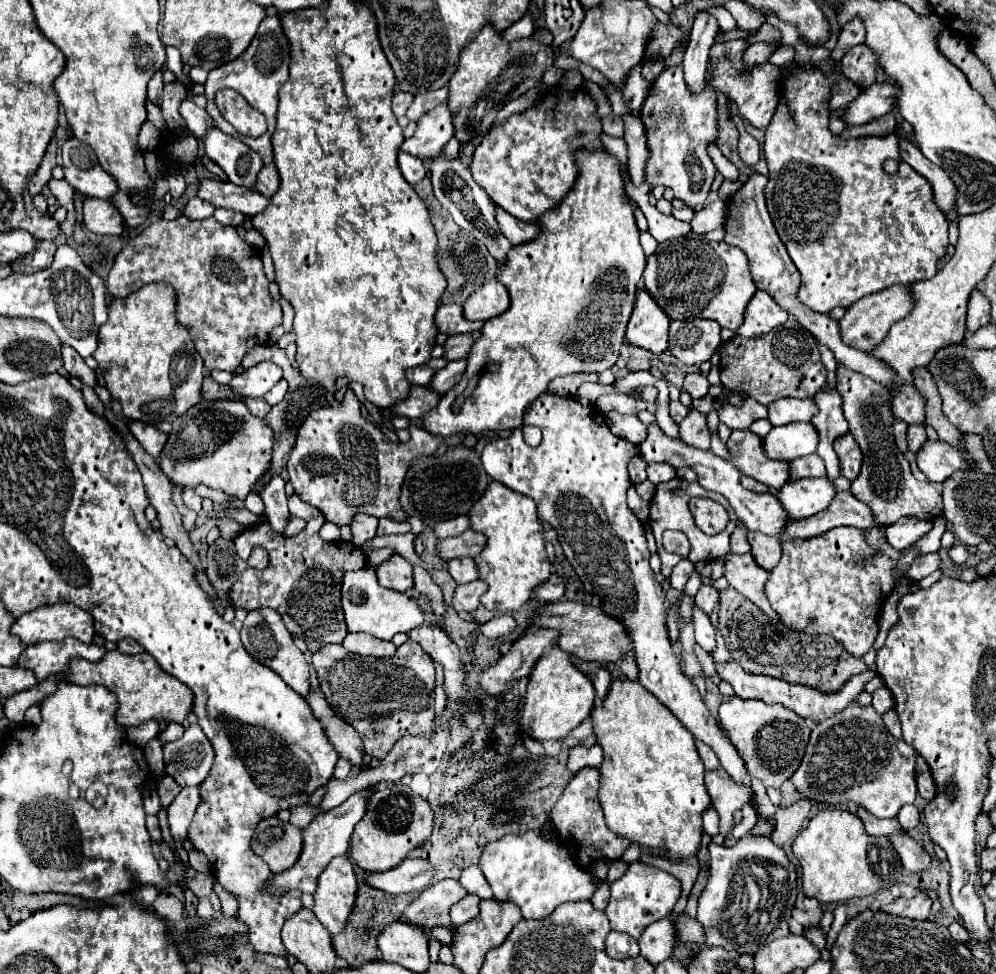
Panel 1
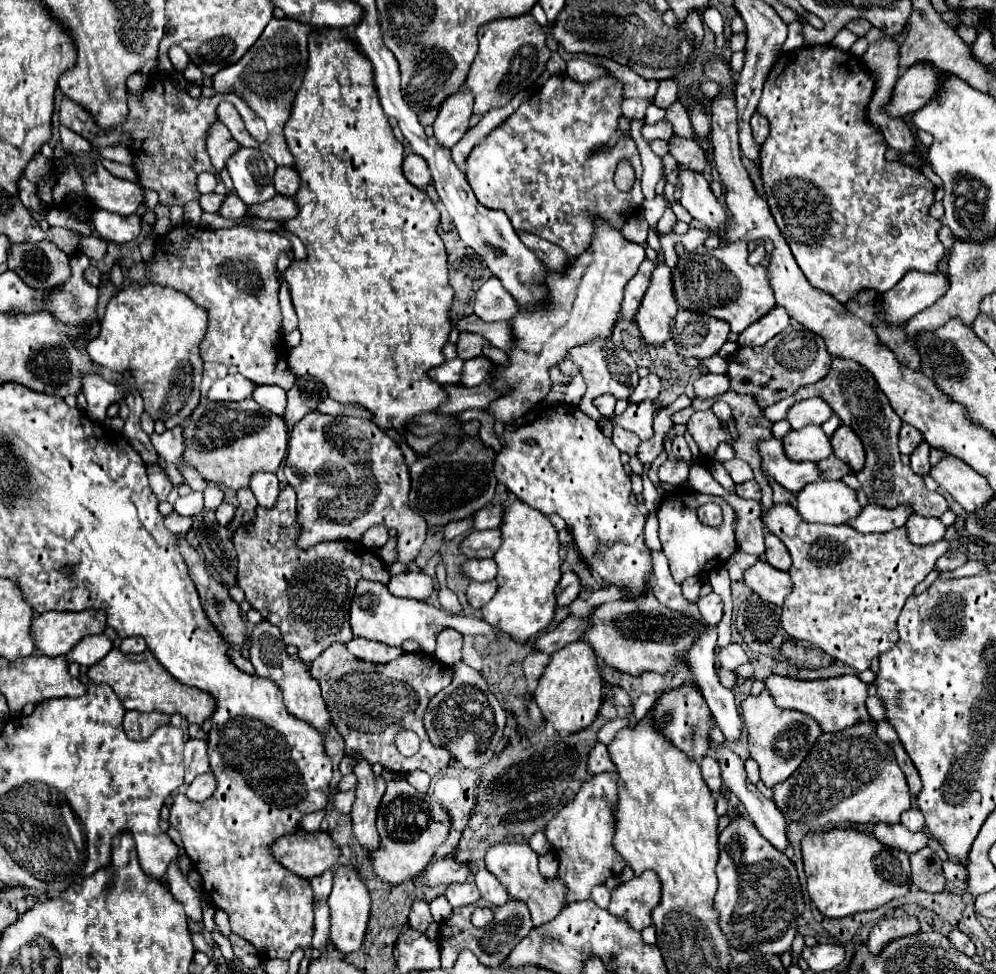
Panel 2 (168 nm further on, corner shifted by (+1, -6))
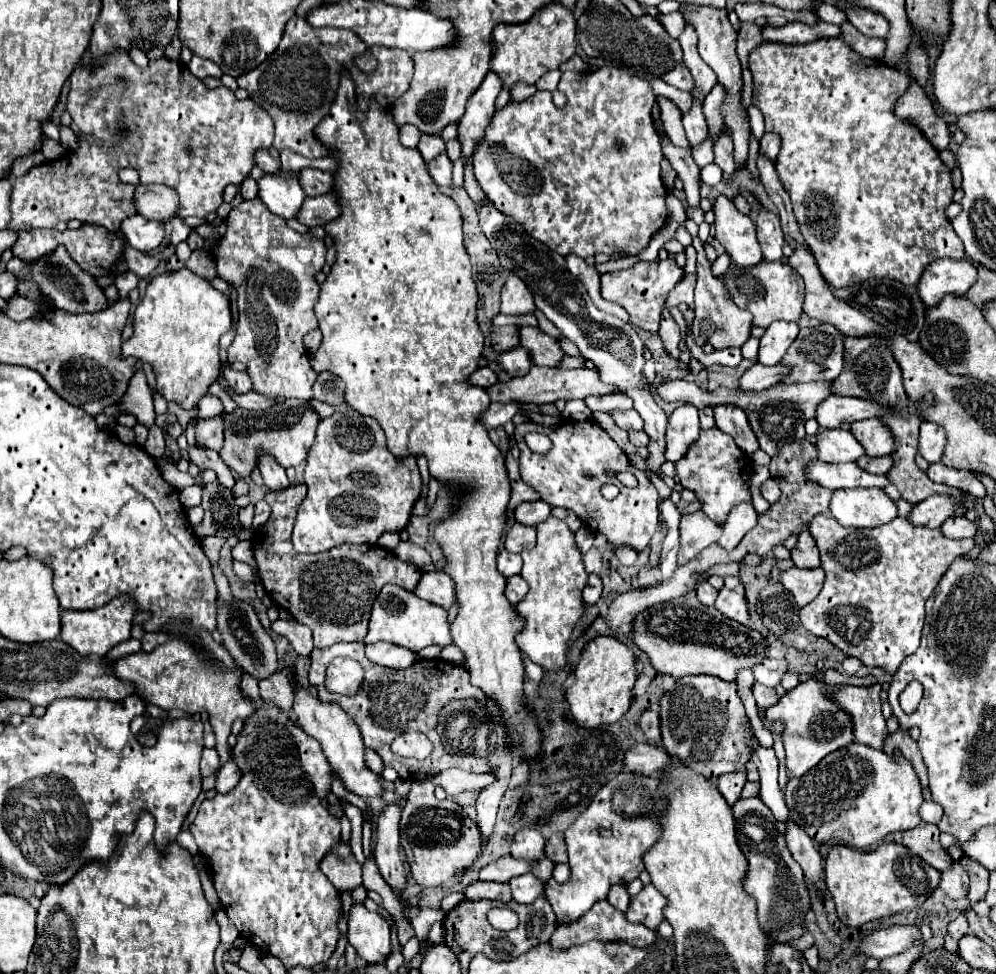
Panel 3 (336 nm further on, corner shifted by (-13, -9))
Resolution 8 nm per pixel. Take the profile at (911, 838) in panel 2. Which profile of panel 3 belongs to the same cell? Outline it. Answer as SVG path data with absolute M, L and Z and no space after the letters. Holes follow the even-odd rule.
M918 824L916 828L904 832L904 842L902 844L908 846L912 852L916 852L924 862L928 862L936 870L944 872L946 868L950 868L950 864L954 864L954 860L950 858L948 850L942 848L938 836L940 836L938 826Z

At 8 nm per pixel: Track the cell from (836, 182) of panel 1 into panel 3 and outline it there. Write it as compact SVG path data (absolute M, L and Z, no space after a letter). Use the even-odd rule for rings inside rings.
M820 38L810 44L782 44L782 42L762 42L750 52L750 72L754 78L754 96L752 104L764 114L766 130L776 132L782 138L782 150L776 158L776 172L786 188L786 192L792 198L794 216L800 224L800 230L816 258L816 264L826 278L828 284L834 288L846 288L850 284L858 284L868 278L894 278L906 286L918 284L924 268L936 260L936 258L964 258L962 242L958 240L954 228L950 228L950 220L946 216L946 208L952 204L954 186L950 178L950 170L944 166L944 162L938 156L938 150L926 140L922 130L908 122L900 120L894 114L894 106L898 98L904 94L906 86L912 84L912 76L906 72L900 72L896 68L890 68L884 62L870 60L854 52L842 38Z

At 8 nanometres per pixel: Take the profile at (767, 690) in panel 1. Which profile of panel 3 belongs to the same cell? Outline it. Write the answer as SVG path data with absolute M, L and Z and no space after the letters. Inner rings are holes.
M844 684L844 686L836 686L832 690L834 700L854 720L856 742L862 742L866 746L874 746L878 750L882 750L884 740L890 734L886 728L886 720L882 716L882 710L880 710L880 692L882 692L880 684L874 684L868 688Z

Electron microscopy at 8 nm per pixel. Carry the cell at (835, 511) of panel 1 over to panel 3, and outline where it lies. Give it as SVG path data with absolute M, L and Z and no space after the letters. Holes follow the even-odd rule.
M934 494L934 496L918 502L908 518L910 518L912 524L918 524L918 526L940 528L944 524L944 520L948 520L950 516L954 516L954 508L960 506L964 510L966 502L976 502L976 496L962 494L956 500L952 496L938 496L938 494Z

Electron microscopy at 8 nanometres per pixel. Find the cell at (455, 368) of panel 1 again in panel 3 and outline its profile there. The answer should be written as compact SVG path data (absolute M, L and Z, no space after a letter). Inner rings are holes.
M518 346L510 352L502 352L500 354L500 368L504 368L510 376L524 376L532 364L530 364L530 352L526 352L526 348Z

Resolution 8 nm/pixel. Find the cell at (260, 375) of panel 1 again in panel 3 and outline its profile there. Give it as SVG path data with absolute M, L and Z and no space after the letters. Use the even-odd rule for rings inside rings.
M230 364L224 366L224 376L228 380L228 384L236 390L236 392L250 392L252 384L250 384L250 376L246 372L236 372L232 370Z

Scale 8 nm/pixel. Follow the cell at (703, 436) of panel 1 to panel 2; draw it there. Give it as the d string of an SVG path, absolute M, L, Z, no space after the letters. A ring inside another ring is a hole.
M712 409L694 413L690 417L690 421L688 421L686 427L688 427L688 433L694 437L696 445L700 447L700 455L706 461L712 461L714 459L714 451L716 451L716 447L718 447L720 441L732 443L730 433L720 427L718 417L712 413Z

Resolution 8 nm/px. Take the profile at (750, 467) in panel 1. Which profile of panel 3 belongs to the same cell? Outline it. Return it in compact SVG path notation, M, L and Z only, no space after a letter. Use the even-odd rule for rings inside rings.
M814 460L806 468L806 476L808 476L808 480L818 482L820 486L826 486L830 490L838 490L838 488L884 488L890 484L890 478L886 474L870 474L870 472L858 468L856 462L826 464L826 462Z

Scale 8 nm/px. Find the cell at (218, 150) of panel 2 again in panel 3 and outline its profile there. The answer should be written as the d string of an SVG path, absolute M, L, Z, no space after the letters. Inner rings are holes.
M268 148L268 150L258 150L256 152L256 166L262 168L264 172L272 174L272 172L280 172L280 154L276 148Z

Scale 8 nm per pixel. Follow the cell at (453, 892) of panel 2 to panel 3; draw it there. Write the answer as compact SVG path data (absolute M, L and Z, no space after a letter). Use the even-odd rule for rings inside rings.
M474 882L466 888L464 894L468 900L498 900L504 904L512 900L508 882Z

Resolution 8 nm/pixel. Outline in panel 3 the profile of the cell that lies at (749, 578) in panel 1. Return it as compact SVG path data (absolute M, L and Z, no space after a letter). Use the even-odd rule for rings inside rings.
M794 566L780 574L780 582L784 584L786 590L790 590L794 594L796 604L802 608L820 594L822 584L824 584L824 572L822 572L822 568L800 570Z

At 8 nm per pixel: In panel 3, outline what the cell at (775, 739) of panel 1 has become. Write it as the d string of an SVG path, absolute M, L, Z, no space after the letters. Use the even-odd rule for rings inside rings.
M812 676L806 682L800 682L794 690L786 692L778 704L766 710L766 716L768 720L784 720L786 724L784 748L786 748L786 768L790 772L790 778L804 776L830 752L846 748L856 742L850 714L842 712L842 708L834 704L834 700L830 698L830 686L816 676Z

